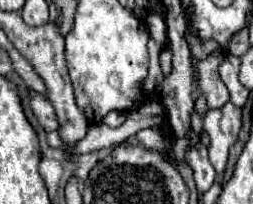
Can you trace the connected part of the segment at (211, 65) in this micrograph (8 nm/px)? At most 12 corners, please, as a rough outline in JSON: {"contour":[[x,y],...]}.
{"contour":[[217,47],[197,61],[197,89],[207,109],[229,101],[229,91],[219,77],[225,49]]}

